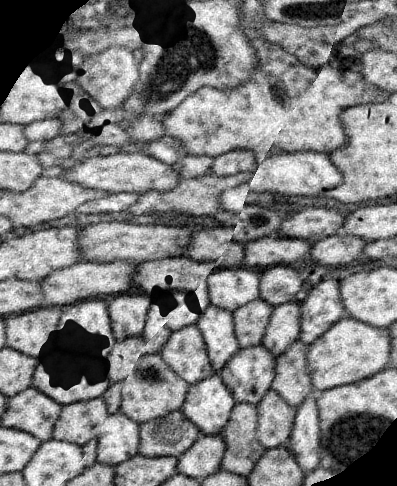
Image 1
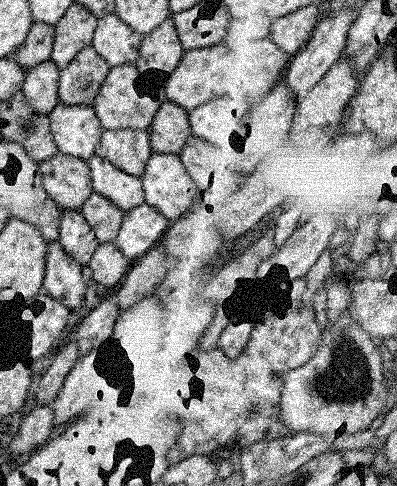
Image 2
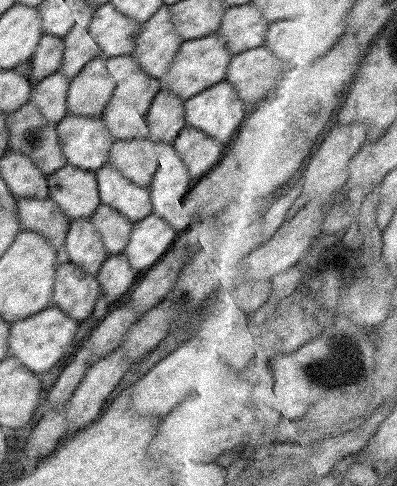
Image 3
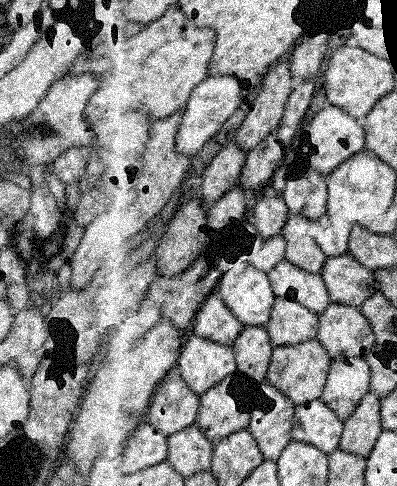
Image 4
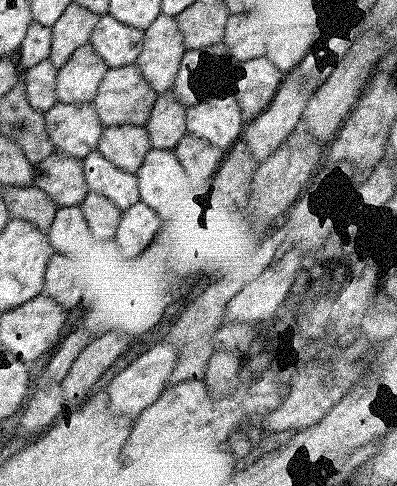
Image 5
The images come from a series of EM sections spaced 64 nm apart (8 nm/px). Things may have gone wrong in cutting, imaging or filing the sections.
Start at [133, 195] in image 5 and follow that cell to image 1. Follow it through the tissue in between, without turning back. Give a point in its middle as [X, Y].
[216, 323]

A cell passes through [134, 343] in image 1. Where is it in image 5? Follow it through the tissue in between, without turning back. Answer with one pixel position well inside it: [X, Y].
[169, 122]

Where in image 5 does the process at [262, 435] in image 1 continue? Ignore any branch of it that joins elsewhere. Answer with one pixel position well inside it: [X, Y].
[6, 157]

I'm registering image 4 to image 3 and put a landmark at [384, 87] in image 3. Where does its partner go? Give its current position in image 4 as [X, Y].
[45, 412]

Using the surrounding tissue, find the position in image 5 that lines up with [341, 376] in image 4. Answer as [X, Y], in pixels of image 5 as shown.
[82, 87]

